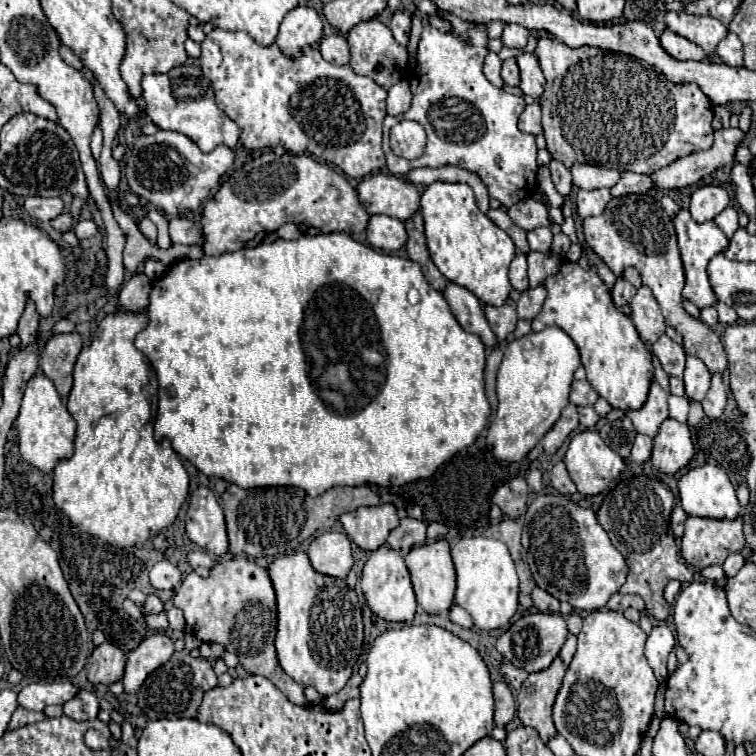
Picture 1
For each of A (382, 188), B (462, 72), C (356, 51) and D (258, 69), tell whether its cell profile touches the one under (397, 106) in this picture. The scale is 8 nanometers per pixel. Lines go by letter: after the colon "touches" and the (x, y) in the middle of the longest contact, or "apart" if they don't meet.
A: apart
B: touches (410, 101)
C: touches (396, 83)
D: touches (386, 103)

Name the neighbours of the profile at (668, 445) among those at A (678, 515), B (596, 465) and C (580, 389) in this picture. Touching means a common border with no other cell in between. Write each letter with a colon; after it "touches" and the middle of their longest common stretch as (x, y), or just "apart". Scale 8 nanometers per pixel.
A: apart
B: apart
C: apart

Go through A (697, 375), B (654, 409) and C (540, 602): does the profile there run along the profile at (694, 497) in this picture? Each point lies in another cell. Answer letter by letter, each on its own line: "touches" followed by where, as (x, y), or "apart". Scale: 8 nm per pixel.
A: apart
B: apart
C: apart

